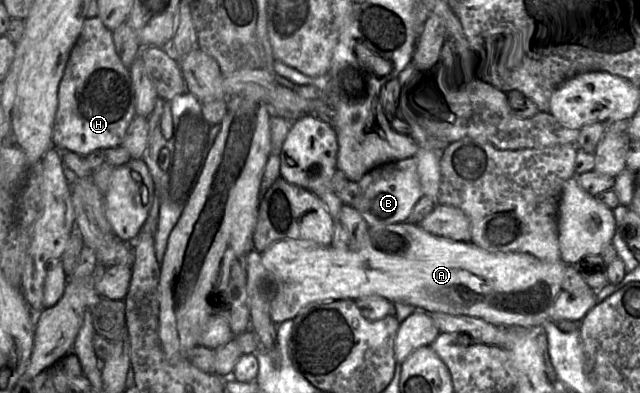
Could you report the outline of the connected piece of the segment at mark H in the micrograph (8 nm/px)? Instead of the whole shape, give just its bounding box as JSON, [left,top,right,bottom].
[52,16,136,156]

